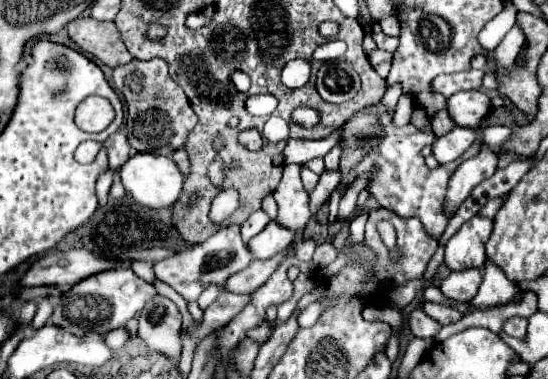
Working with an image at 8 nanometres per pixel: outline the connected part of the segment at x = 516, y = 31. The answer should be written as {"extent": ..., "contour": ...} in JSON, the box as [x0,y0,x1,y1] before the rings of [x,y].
{"extent":[489,25,525,71],"contour":[[[515,25],[515,27],[503,37],[503,41],[499,43],[499,47],[493,51],[495,61],[489,61],[491,71],[495,71],[495,65],[509,67],[509,65],[517,59],[519,51],[521,51],[521,47],[523,47],[523,41],[525,41],[523,31],[519,29],[519,25]]]}

